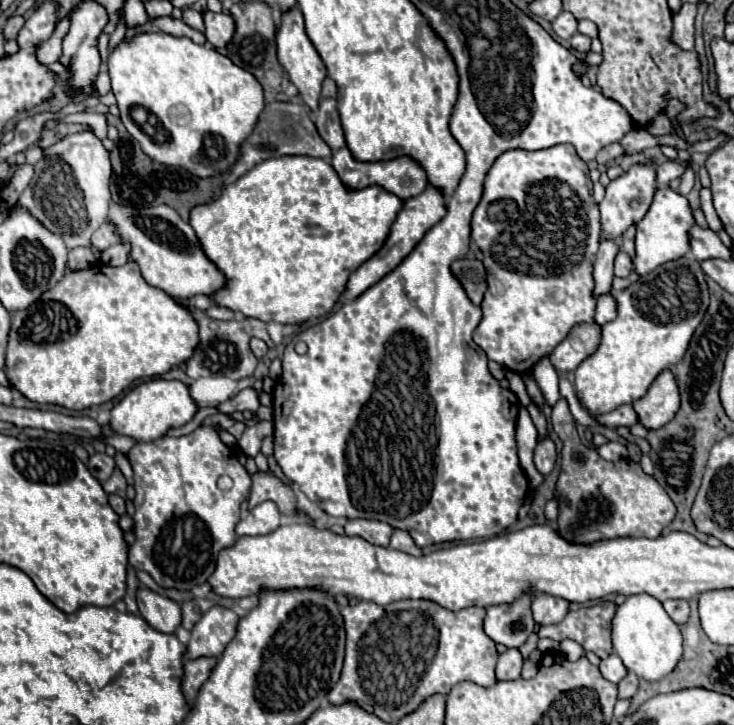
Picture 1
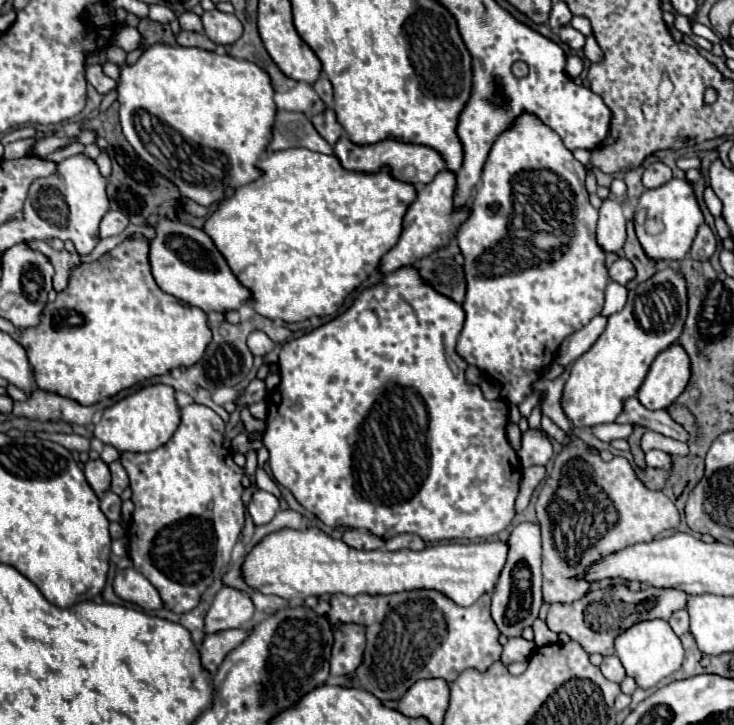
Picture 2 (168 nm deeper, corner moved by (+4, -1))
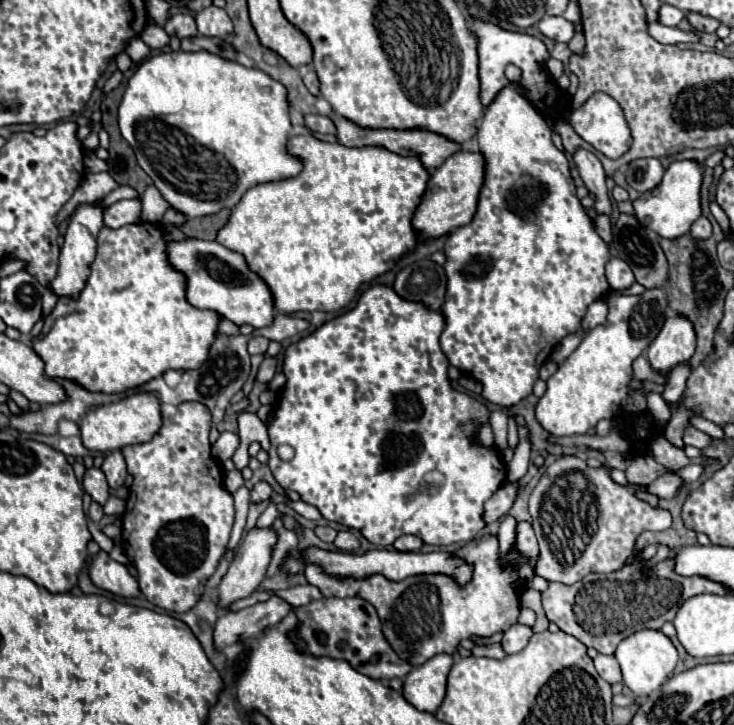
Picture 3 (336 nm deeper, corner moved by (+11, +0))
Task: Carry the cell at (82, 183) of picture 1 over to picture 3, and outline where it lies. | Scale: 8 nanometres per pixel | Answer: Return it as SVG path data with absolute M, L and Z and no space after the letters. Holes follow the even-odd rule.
M116 189L110 193L108 199L102 201L100 207L94 207L90 203L82 203L76 207L76 213L72 213L70 217L70 225L66 229L66 239L64 239L64 245L60 249L60 269L58 269L58 275L56 279L52 281L50 289L58 295L58 297L72 297L76 299L80 295L80 291L84 289L86 285L86 279L90 275L90 265L94 261L94 255L96 255L96 237L98 237L98 231L104 227L104 221L102 221L102 207L104 205L112 205L116 201L120 201L120 191L122 189Z

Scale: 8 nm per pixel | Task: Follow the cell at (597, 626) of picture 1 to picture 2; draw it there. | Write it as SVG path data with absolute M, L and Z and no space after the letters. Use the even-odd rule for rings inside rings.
M625 584L617 586L607 586L599 590L589 590L581 600L573 604L555 604L549 606L547 612L547 626L549 630L561 634L565 632L571 640L579 642L587 654L601 654L601 656L611 656L613 654L613 640L633 626L635 622L647 620L647 618L663 618L669 620L669 616L675 610L685 608L687 594L679 594L679 590L655 590L651 586L631 592ZM585 612L587 612L587 622L585 622Z

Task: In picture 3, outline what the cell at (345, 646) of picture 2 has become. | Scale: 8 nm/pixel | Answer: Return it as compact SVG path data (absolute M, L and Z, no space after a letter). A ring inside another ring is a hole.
M322 597L304 607L298 607L298 633L312 655L346 659L354 669L372 677L390 681L392 677L406 677L412 671L408 661L402 661L382 633L382 623L376 609L360 597Z

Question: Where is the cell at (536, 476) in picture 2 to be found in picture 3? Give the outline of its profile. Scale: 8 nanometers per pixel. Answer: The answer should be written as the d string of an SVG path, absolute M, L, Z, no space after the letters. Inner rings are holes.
M510 483L506 487L500 487L486 503L484 503L484 523L492 523L508 513L516 499L516 483Z

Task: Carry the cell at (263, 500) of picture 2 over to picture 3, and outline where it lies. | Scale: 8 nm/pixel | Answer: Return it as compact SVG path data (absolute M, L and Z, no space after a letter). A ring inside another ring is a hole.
M258 481L250 495L252 495L252 501L266 501L270 499L270 493L272 493L272 487L266 481Z

